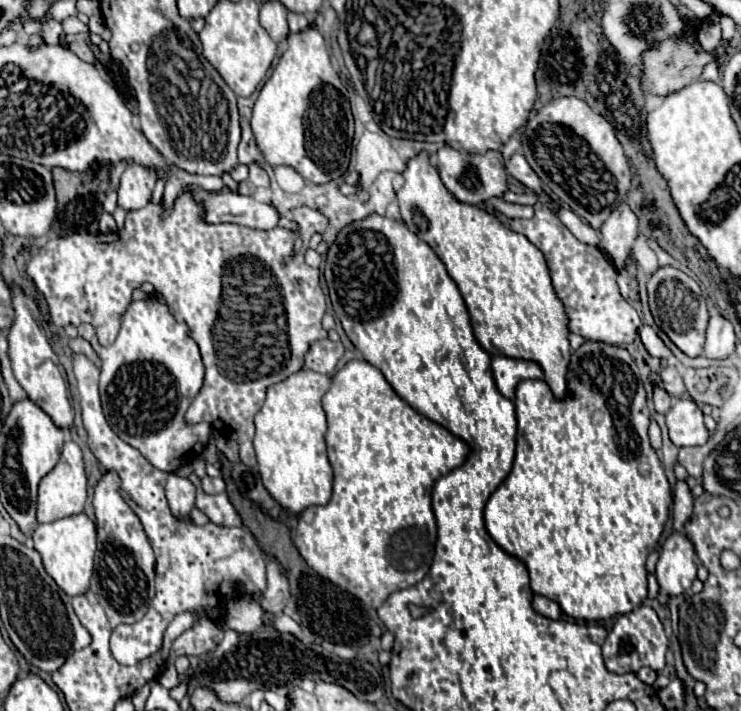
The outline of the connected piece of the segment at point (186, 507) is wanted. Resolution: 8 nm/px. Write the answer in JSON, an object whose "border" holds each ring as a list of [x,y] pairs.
{"border":[[[168,475],[166,499],[170,503],[170,509],[174,511],[174,517],[188,519],[188,513],[194,507],[196,499],[196,485],[190,479]]]}

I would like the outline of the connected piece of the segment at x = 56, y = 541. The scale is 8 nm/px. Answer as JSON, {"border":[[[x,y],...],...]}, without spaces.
{"border":[[[82,513],[70,519],[58,519],[54,523],[38,525],[32,539],[34,539],[34,549],[42,555],[46,573],[56,581],[56,585],[70,597],[86,595],[90,589],[92,573],[94,573],[96,525]]]}

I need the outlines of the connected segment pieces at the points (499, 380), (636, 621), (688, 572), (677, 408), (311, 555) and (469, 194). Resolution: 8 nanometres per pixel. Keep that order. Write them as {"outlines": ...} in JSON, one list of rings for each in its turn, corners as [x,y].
{"outlines":[[[[506,357],[492,359],[492,373],[500,393],[508,399],[514,399],[514,393],[520,381],[542,379],[542,369],[536,363],[526,363],[526,361],[506,359]]],[[[648,605],[636,607],[630,615],[620,615],[612,627],[612,631],[606,637],[606,643],[602,647],[604,665],[610,673],[636,673],[640,667],[652,667],[654,671],[662,671],[666,661],[666,647],[668,639],[664,633],[664,625],[660,623],[656,611]]],[[[674,531],[664,541],[654,575],[660,585],[660,595],[666,595],[666,599],[684,595],[692,587],[692,581],[696,579],[696,563],[694,549],[686,535]]],[[[676,399],[666,413],[670,439],[676,447],[694,447],[708,441],[708,429],[700,407],[692,399]]],[[[354,359],[332,377],[322,407],[328,417],[326,447],[334,469],[334,491],[328,505],[308,507],[298,517],[292,541],[320,577],[358,597],[366,607],[378,609],[388,595],[418,583],[428,573],[436,543],[436,519],[430,493],[436,479],[464,463],[470,447],[442,425],[414,411],[394,393],[384,375],[366,361]]],[[[444,145],[442,149],[438,149],[438,153],[434,157],[434,167],[438,169],[440,179],[446,185],[446,189],[460,203],[466,203],[466,205],[480,205],[488,197],[500,197],[508,187],[502,153],[488,151],[486,155],[466,155],[466,159],[464,159],[464,155],[466,153],[452,149],[450,145]]]]}

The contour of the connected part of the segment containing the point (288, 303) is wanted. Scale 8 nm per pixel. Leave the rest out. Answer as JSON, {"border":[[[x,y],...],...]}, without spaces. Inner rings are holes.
{"border":[[[190,193],[178,195],[174,211],[166,221],[160,219],[160,213],[162,205],[148,203],[142,211],[126,213],[126,227],[118,233],[92,234],[78,231],[72,235],[52,237],[36,255],[32,255],[26,273],[34,281],[36,289],[44,295],[54,325],[66,327],[70,323],[92,323],[98,329],[98,341],[104,347],[116,339],[118,315],[122,315],[122,311],[126,311],[128,303],[131,303],[132,291],[138,289],[144,281],[150,281],[154,289],[166,299],[174,319],[188,325],[206,365],[204,387],[190,405],[186,421],[198,423],[198,419],[204,419],[224,437],[234,439],[238,443],[240,461],[254,469],[254,413],[262,407],[266,389],[288,379],[292,373],[298,373],[310,347],[316,341],[326,339],[326,331],[320,325],[326,313],[326,297],[320,287],[320,271],[308,267],[304,261],[310,237],[314,233],[326,231],[326,217],[316,209],[298,207],[292,211],[297,229],[274,227],[270,231],[260,231],[232,223],[208,225],[200,219],[202,205],[196,203]],[[296,239],[302,239],[302,251],[294,257],[292,267],[282,267],[280,259],[292,253]]]}

